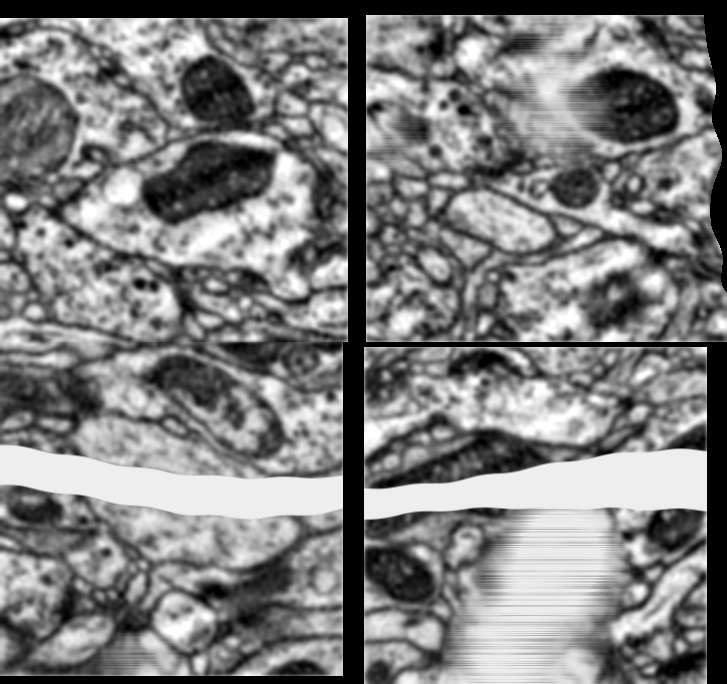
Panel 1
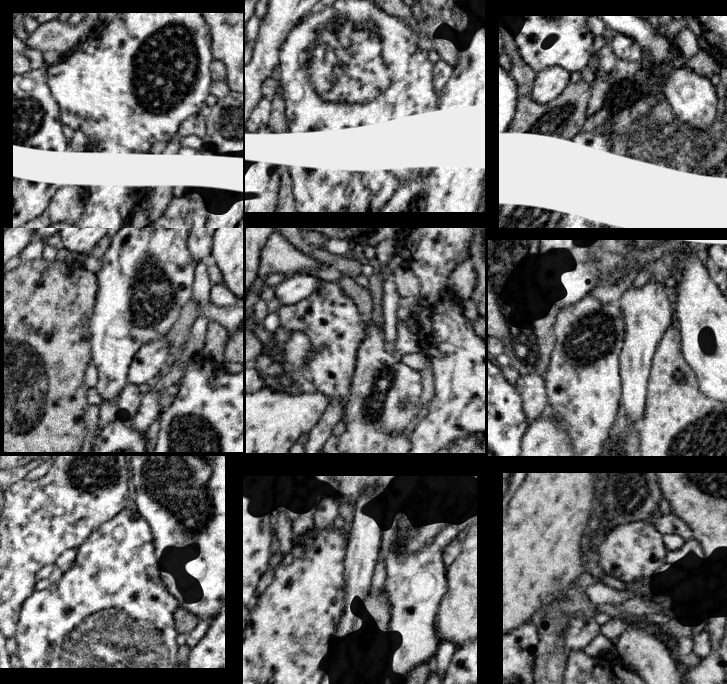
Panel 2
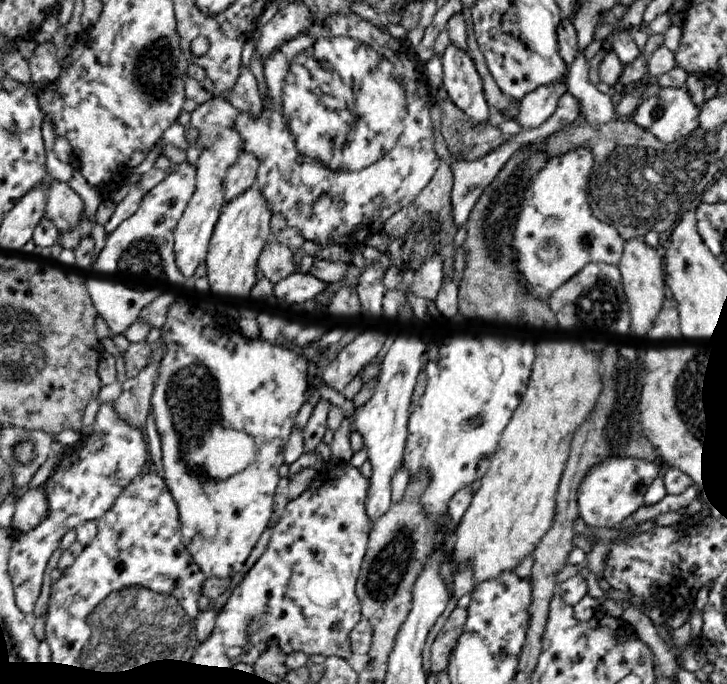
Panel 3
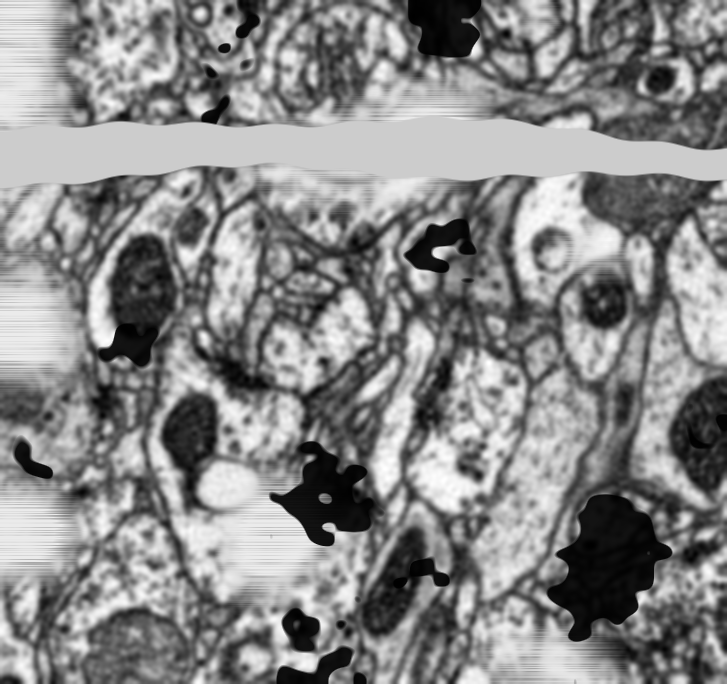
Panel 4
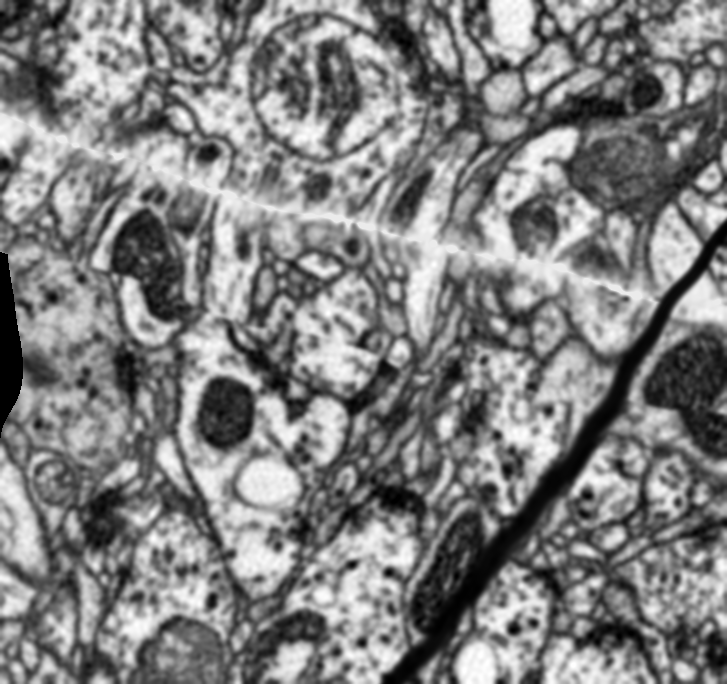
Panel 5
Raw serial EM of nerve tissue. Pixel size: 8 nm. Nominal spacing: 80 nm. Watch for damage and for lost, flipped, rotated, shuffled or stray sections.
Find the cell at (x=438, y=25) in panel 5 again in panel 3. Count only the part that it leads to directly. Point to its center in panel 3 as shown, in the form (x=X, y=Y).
(x=461, y=82)

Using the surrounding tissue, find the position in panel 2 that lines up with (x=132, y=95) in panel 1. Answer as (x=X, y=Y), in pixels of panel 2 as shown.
(x=88, y=550)

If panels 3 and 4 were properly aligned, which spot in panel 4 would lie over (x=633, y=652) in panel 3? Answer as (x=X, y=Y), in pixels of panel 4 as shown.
(x=631, y=675)

